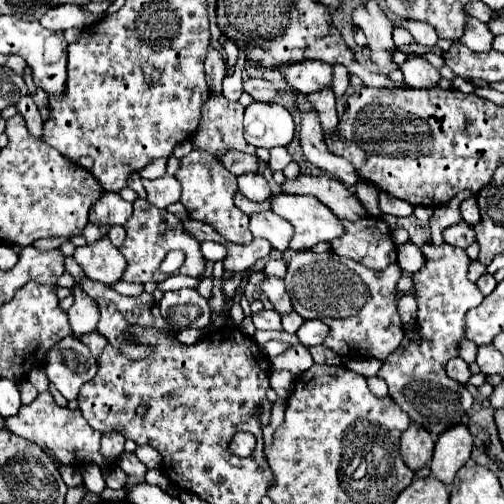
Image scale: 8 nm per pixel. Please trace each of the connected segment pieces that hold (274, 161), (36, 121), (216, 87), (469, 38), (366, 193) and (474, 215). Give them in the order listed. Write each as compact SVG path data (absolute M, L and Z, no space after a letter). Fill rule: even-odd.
M279 147L279 149L271 149L271 159L269 159L269 167L271 171L283 171L283 167L291 161L291 155L285 147Z
M29 95L23 96L23 99L17 103L17 111L21 113L25 119L31 135L35 137L41 137L41 131L43 131L43 119L41 119L41 113L37 109L37 105L33 103L33 99Z
M209 49L209 55L205 59L205 73L207 73L207 83L211 85L211 93L217 95L221 93L221 81L225 77L225 59L221 51Z
M469 17L465 23L465 31L461 35L461 43L467 45L471 51L489 51L493 43L493 33L487 29L485 23Z
M359 181L355 185L355 193L357 193L357 199L361 201L361 205L365 207L367 213L375 215L375 217L381 217L381 209L379 209L379 203L377 203L377 195L379 195L379 189L373 187L373 183L367 183L367 181Z
M469 197L461 203L461 217L463 221L467 221L469 225L477 225L479 223L479 207L477 207L477 201L475 197Z

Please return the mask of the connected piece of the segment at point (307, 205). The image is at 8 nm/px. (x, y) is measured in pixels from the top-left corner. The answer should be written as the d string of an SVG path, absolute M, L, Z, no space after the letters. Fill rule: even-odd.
M279 193L271 199L271 211L293 225L289 249L307 251L321 241L333 241L343 235L341 221L319 199L309 195Z

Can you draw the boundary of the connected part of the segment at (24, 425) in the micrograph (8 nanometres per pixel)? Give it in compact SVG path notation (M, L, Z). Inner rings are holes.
M49 391L39 393L39 397L31 405L21 405L21 411L17 415L9 417L5 423L11 433L31 439L41 447L47 445L55 453L55 457L65 465L79 467L85 461L87 463L95 461L99 467L105 467L105 457L99 453L101 433L93 431L93 427L89 427L89 423L85 423L79 409L71 411L67 407L59 407Z

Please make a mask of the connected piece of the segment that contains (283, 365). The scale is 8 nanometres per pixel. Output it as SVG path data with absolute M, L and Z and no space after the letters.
M297 345L287 349L283 355L269 359L269 363L271 363L271 369L287 369L293 375L299 375L313 365L313 357L305 345Z

